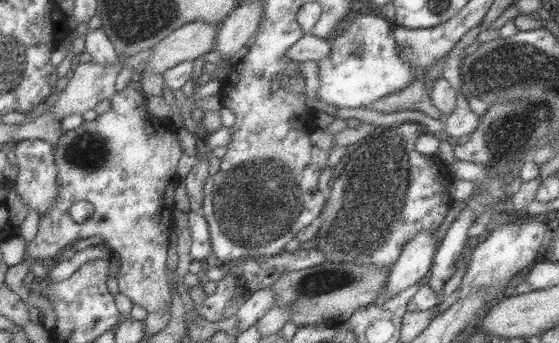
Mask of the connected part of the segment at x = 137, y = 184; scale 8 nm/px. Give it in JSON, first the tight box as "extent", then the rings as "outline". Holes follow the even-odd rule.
{"extent":[25,81,182,315],"outline":[[[129,81],[124,89],[113,93],[107,111],[97,115],[93,121],[83,121],[78,129],[61,132],[53,151],[58,169],[58,198],[54,209],[48,208],[44,214],[40,214],[36,235],[25,243],[25,253],[31,261],[52,259],[60,249],[70,247],[77,240],[99,235],[104,245],[119,255],[119,269],[115,277],[118,291],[128,297],[132,304],[140,305],[148,315],[170,309],[166,247],[174,224],[173,196],[179,181],[176,164],[182,151],[176,138],[177,130],[171,121],[150,116],[146,111],[147,97],[140,91],[140,84]],[[76,201],[88,201],[93,207],[93,213],[80,224],[73,223],[68,214],[70,205]]]}

